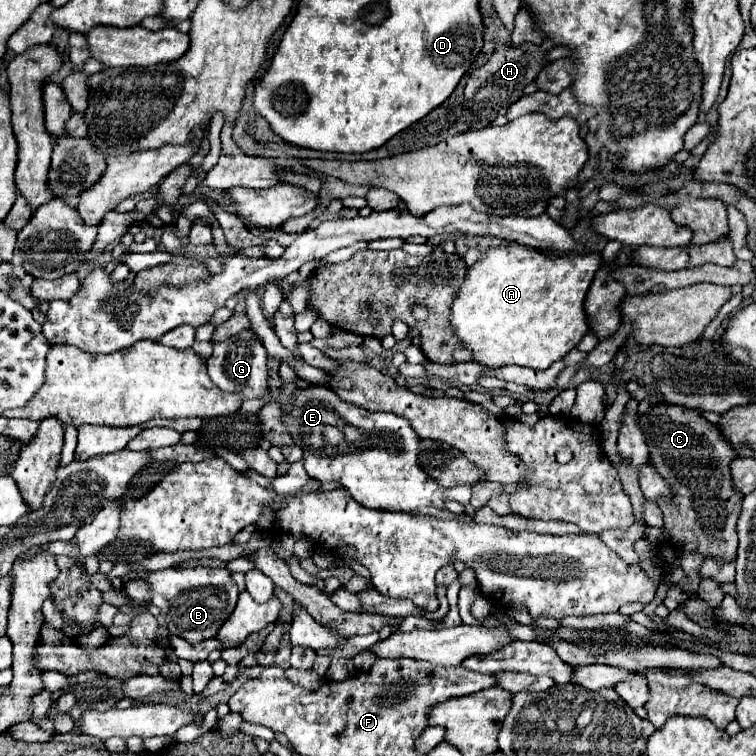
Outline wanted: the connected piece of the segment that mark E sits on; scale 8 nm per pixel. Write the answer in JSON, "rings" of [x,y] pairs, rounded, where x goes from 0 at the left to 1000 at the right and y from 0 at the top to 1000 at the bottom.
{"rings":[[[413,509],[389,525],[376,544],[376,554],[392,589],[402,597],[402,618],[410,634],[421,639],[450,639],[481,671],[545,679],[556,671],[590,673],[590,663],[622,665],[622,642],[585,644],[556,620],[556,578],[550,578],[534,552],[487,546],[484,541],[452,530],[439,515]]]}

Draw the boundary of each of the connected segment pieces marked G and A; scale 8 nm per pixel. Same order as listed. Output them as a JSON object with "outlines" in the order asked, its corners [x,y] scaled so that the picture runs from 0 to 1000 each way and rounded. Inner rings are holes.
{"outlines":[[[[328,435],[299,451],[283,454],[283,467],[275,475],[275,493],[278,493],[278,501],[291,515],[304,517],[304,520],[320,520],[320,528],[333,528],[333,525],[349,522],[354,515],[352,475],[354,475],[354,467],[352,467],[344,446],[333,435]]],[[[683,319],[669,321],[643,329],[619,356],[619,366],[601,393],[595,425],[611,456],[627,464],[627,478],[643,485],[683,480],[725,488],[780,438],[778,419],[772,419],[772,398],[783,366],[796,351],[796,337],[728,337]]]]}

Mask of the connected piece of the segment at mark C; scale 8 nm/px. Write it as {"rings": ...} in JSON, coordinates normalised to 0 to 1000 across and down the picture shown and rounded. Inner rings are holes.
{"rings":[[[868,533],[860,538],[857,549],[844,549],[844,565],[852,573],[852,581],[860,594],[860,615],[868,620],[868,626],[886,642],[889,657],[873,657],[870,671],[878,681],[878,705],[881,713],[894,718],[899,726],[907,729],[923,729],[934,737],[958,737],[960,742],[968,742],[974,737],[976,726],[976,708],[974,708],[974,692],[979,681],[979,649],[971,644],[966,612],[974,604],[974,597],[952,567],[947,562],[939,562],[939,557],[929,549],[929,544],[897,538],[886,533]]]}

